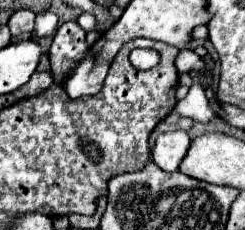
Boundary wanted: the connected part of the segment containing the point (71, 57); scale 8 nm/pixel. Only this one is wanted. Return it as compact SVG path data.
M75 21L63 23L57 29L48 53L55 85L61 85L61 77L65 77L69 67L77 65L77 61L81 61L87 51L89 45L85 41L85 33L79 33L79 25Z

